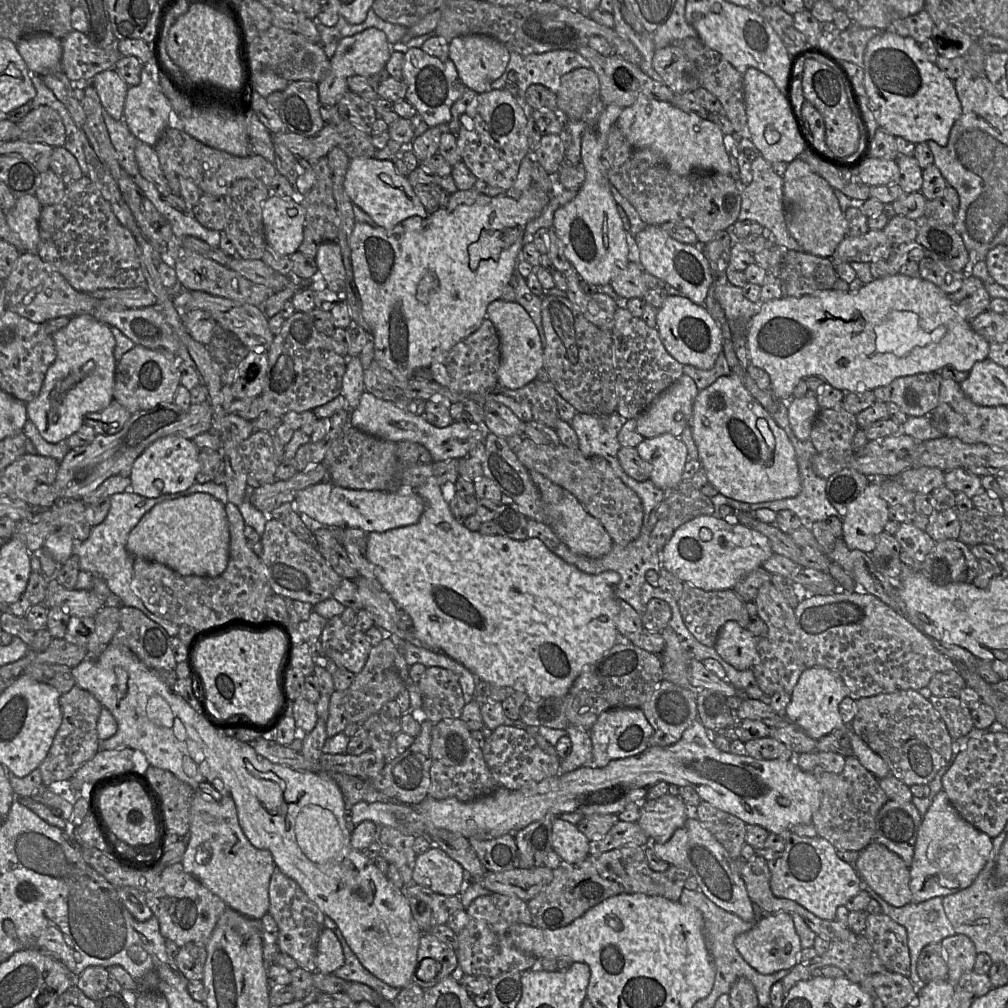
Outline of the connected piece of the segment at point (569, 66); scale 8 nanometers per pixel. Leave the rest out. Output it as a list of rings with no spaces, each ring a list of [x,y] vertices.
[[[554,50],[529,55],[510,52],[510,60],[504,72],[517,73],[517,98],[523,103],[530,85],[540,84],[557,94],[562,76],[577,68],[591,68],[591,64],[575,51]]]

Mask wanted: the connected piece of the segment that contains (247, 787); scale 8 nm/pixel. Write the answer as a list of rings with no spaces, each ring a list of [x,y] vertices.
[[[108,644],[96,659],[85,659],[71,669],[76,685],[90,692],[102,705],[108,709],[117,722],[117,732],[112,737],[100,741],[100,749],[113,750],[118,748],[131,748],[141,751],[151,766],[161,768],[172,773],[177,779],[188,784],[192,789],[206,800],[220,801],[223,797],[231,797],[236,805],[238,821],[245,836],[250,843],[257,849],[268,850],[273,856],[274,863],[282,873],[297,882],[305,894],[313,901],[317,907],[329,918],[331,918],[342,932],[349,947],[358,957],[361,964],[374,976],[386,984],[402,989],[413,982],[413,975],[416,975],[418,966],[418,949],[422,931],[412,915],[411,907],[403,892],[396,888],[392,882],[382,874],[368,859],[363,851],[356,850],[351,845],[351,834],[346,826],[346,806],[342,791],[338,784],[331,778],[330,773],[319,772],[300,772],[275,764],[268,759],[257,754],[251,744],[237,740],[231,735],[223,734],[212,728],[200,713],[195,711],[183,698],[174,693],[168,684],[162,680],[156,672],[148,668],[139,658],[123,645]]]

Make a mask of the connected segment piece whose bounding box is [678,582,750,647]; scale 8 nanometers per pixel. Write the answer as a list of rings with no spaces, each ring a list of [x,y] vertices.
[[[683,582],[682,595],[678,601],[682,619],[691,634],[702,644],[714,647],[718,633],[727,621],[736,621],[743,628],[749,624],[746,602],[733,589],[704,591],[690,583]]]

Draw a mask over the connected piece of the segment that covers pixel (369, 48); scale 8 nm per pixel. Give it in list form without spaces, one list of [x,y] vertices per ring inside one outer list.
[[[368,28],[353,36],[343,37],[330,59],[330,67],[318,83],[319,101],[323,107],[336,106],[340,98],[349,91],[347,79],[351,76],[372,77],[386,67],[392,47],[385,33],[377,28]]]

